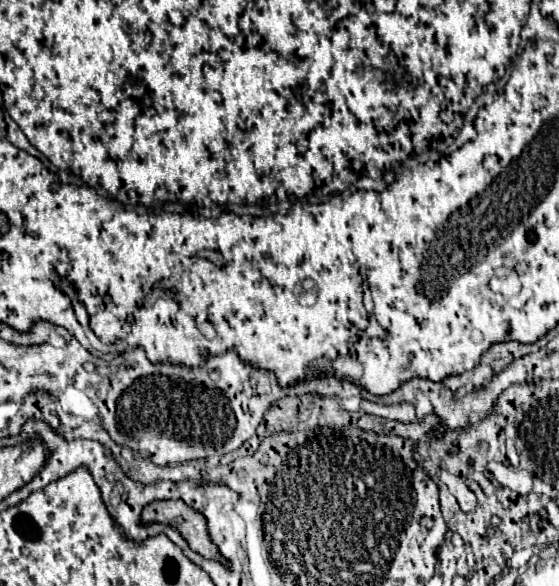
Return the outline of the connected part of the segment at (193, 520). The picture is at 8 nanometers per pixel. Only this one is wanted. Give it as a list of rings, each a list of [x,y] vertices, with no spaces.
[[[154,500],[152,504],[144,506],[142,520],[170,524],[184,534],[190,548],[194,548],[198,554],[208,560],[224,560],[218,546],[212,544],[212,538],[208,536],[204,516],[200,516],[200,512],[196,512],[192,506],[184,504],[184,500]]]

